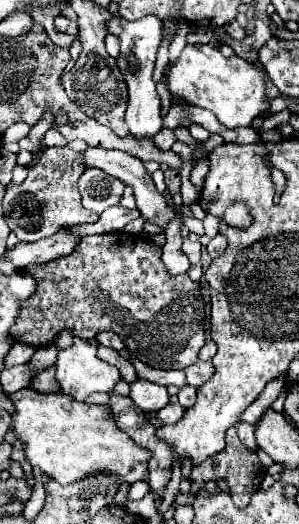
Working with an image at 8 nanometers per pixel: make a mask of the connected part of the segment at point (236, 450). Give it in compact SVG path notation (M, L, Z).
M229 428L227 430L227 446L225 450L209 456L203 464L197 464L193 466L191 470L191 480L197 482L197 484L203 484L207 480L227 480L229 482L229 488L231 488L231 496L233 496L233 502L237 508L245 508L249 502L251 502L251 494L259 488L263 476L265 476L265 468L259 464L259 458L255 452L251 452L249 448L243 446L243 442L239 440L237 436L237 428Z

